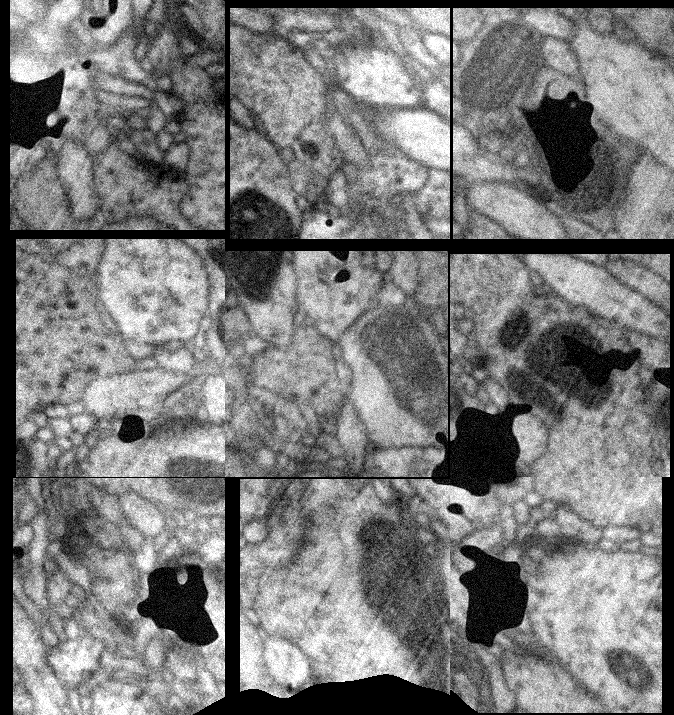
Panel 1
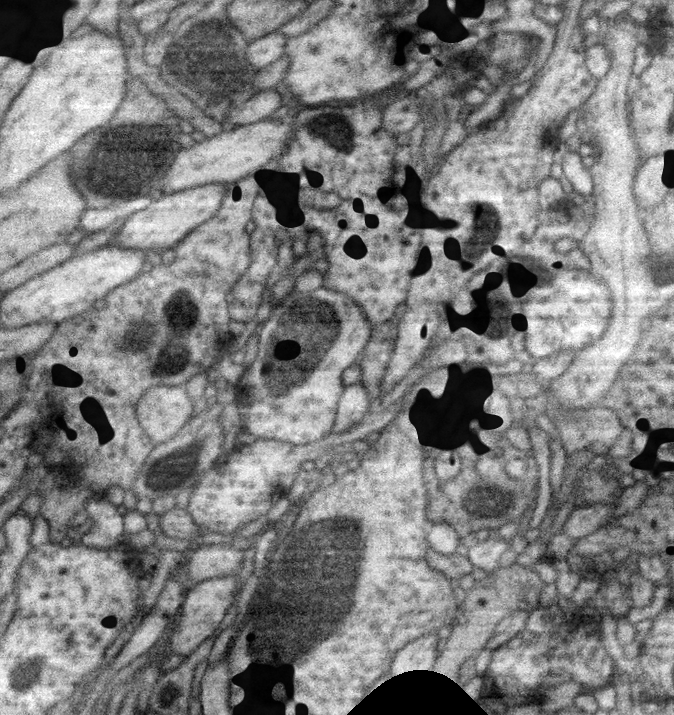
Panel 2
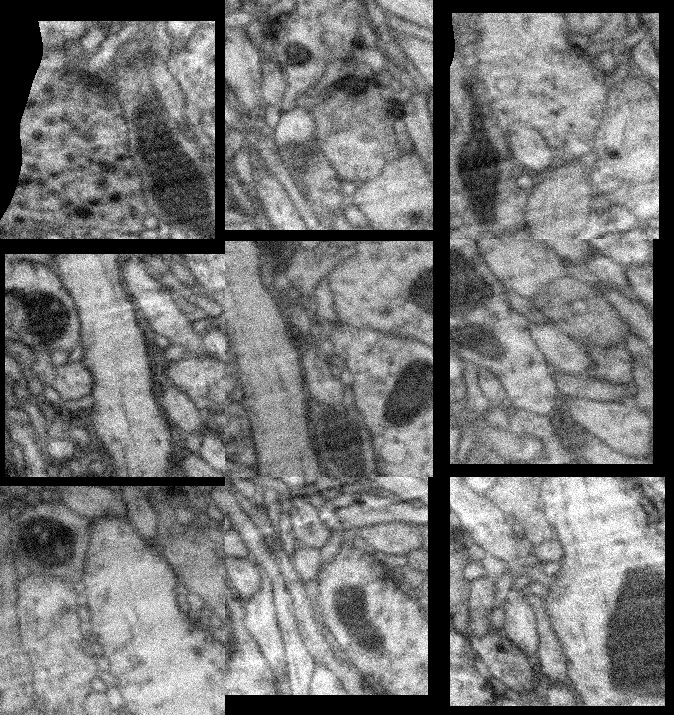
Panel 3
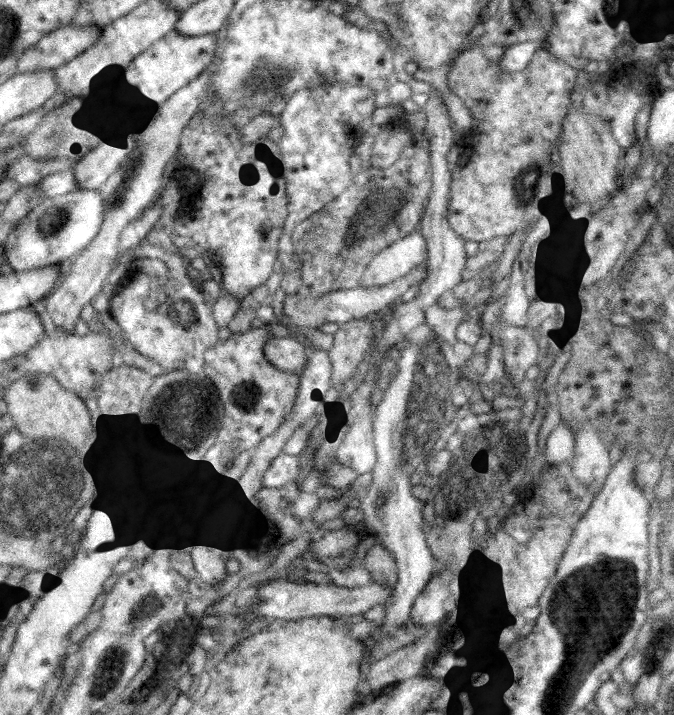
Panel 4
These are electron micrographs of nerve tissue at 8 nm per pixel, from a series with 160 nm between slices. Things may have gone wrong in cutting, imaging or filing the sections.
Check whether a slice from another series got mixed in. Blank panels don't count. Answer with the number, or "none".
none

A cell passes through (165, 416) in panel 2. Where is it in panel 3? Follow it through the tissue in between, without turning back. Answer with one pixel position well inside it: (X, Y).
(399, 202)

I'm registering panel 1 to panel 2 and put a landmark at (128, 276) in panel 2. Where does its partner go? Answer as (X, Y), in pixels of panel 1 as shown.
(575, 298)

